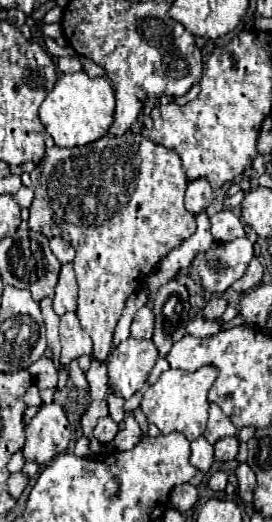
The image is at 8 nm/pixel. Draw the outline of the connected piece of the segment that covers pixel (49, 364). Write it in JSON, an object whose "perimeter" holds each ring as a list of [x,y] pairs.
{"perimeter":[[[40,358],[38,362],[34,362],[28,372],[32,374],[32,380],[34,384],[42,390],[42,388],[56,388],[56,382],[58,382],[58,376],[56,376],[56,366],[50,358]]]}

